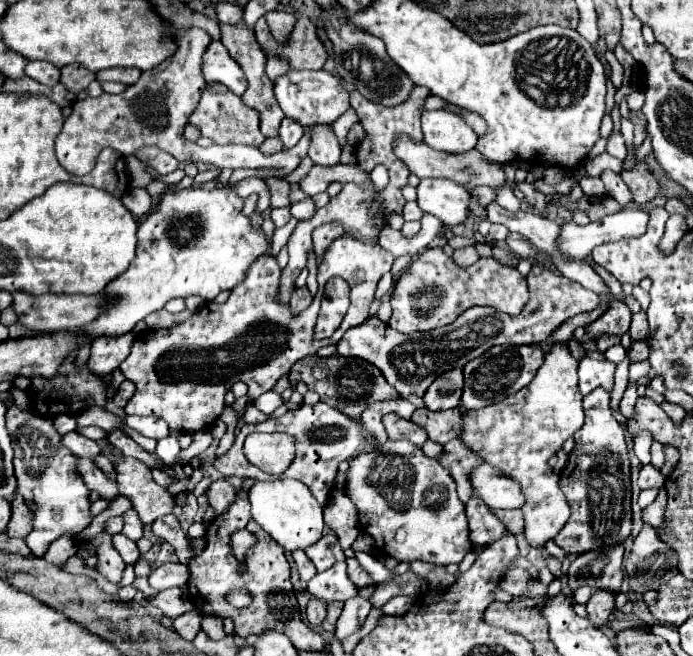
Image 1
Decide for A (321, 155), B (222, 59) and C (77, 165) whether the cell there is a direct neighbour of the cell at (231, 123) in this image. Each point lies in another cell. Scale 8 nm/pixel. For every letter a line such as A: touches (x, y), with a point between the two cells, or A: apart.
A: apart
B: touches (226, 87)
C: touches (237, 143)

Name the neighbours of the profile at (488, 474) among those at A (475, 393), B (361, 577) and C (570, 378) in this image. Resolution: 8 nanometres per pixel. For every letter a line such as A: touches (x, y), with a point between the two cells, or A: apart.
A: apart
B: apart
C: touches (508, 477)

